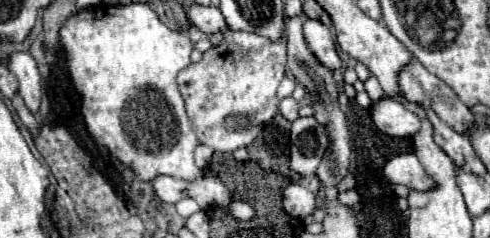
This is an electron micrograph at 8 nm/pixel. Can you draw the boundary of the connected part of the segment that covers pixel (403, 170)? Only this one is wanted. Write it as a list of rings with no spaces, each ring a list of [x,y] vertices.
[[[397,155],[389,159],[383,167],[383,175],[393,183],[393,185],[407,185],[409,189],[415,191],[429,191],[437,187],[437,181],[425,173],[421,161],[413,155]]]

